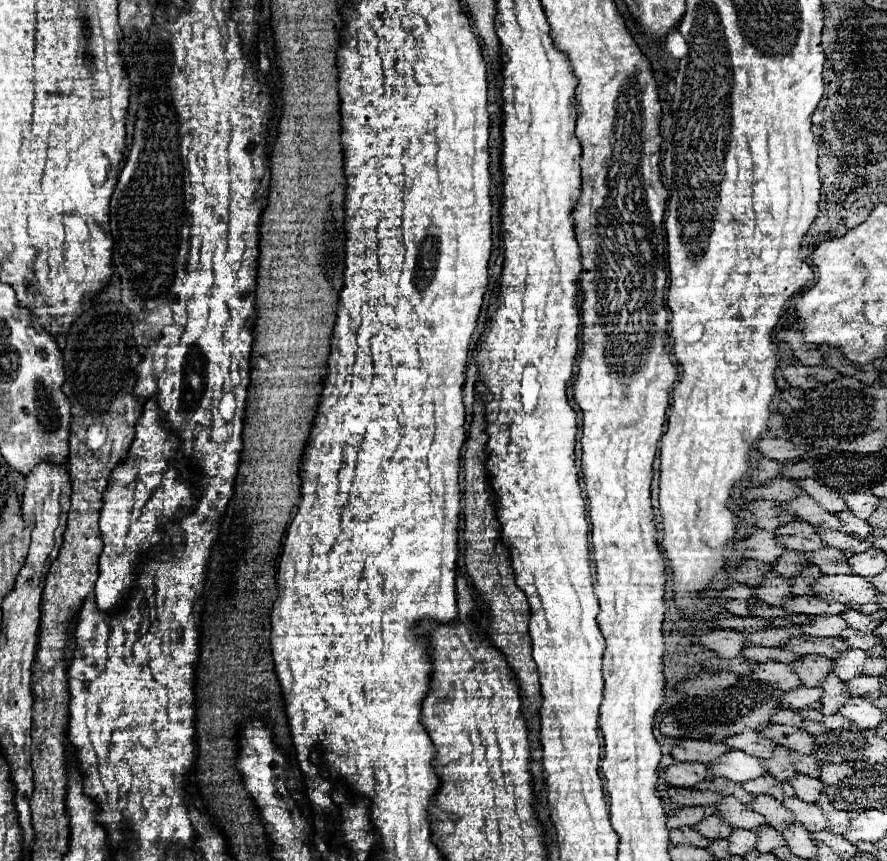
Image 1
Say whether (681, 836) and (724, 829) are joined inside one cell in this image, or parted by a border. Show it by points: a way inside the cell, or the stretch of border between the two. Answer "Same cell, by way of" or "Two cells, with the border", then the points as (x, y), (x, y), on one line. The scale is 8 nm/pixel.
Two cells, with the border (694, 827), (702, 836), (707, 836), (714, 840)

